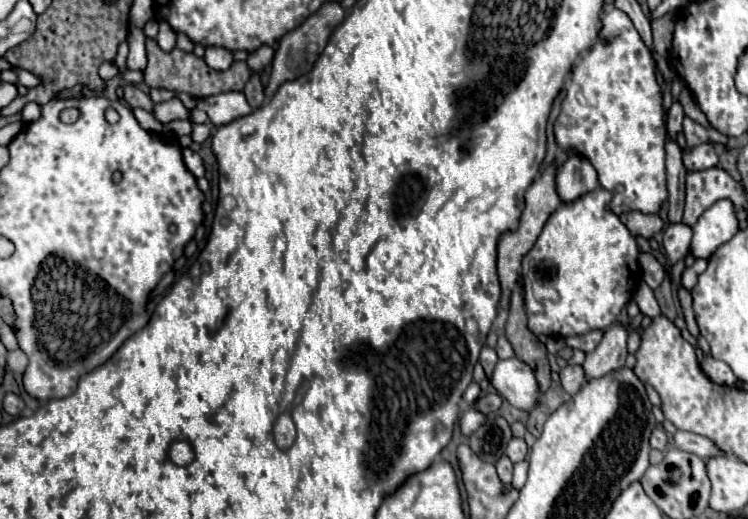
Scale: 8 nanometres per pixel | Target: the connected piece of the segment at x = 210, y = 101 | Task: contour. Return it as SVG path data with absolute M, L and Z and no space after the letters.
M229 91L229 93L221 93L221 95L197 99L197 107L207 113L209 121L215 127L227 125L233 119L245 117L245 115L249 115L253 111L249 107L245 95L243 93L237 93L237 91Z

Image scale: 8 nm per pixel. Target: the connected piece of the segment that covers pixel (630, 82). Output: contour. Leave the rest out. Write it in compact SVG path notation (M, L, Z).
M609 9L607 13L601 15L601 31L599 31L599 39L597 43L593 45L591 51L587 51L581 61L573 67L573 75L571 75L571 83L567 87L567 95L563 99L563 111L559 115L559 119L555 121L555 137L557 137L557 143L563 151L567 149L577 149L583 157L587 157L591 161L591 165L597 169L599 173L599 183L603 189L607 191L613 191L613 199L609 203L609 209L617 215L625 213L625 211L641 211L641 213L657 213L659 207L663 205L663 201L667 201L667 187L665 187L665 121L663 121L663 107L661 107L661 87L655 79L655 59L653 59L653 53L651 49L643 43L641 35L637 33L637 29L633 27L631 19L627 17L627 13L619 11L619 9Z

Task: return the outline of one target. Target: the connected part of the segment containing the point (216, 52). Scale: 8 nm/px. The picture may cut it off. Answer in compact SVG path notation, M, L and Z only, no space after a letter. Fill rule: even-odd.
M207 47L205 49L205 63L217 71L225 71L233 63L233 53L225 47Z

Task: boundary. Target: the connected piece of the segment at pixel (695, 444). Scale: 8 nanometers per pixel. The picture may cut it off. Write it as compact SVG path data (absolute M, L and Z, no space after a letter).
M677 431L673 435L673 443L675 443L677 449L695 453L701 459L709 459L709 457L721 453L707 437L701 437L701 435L695 435L695 433L687 433L687 431Z

